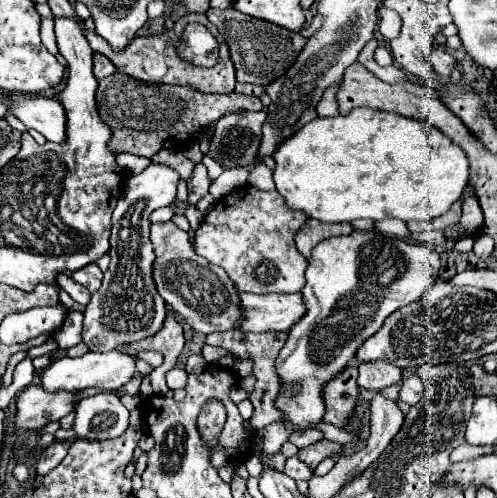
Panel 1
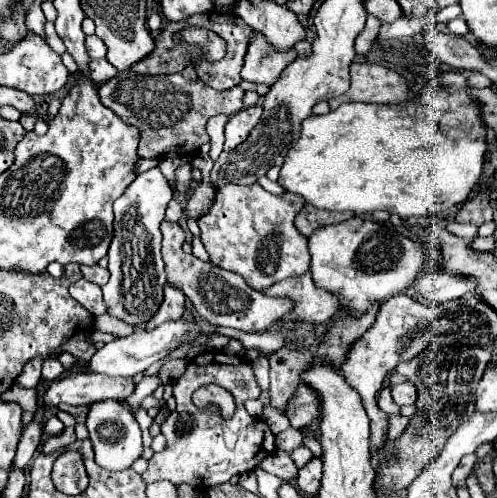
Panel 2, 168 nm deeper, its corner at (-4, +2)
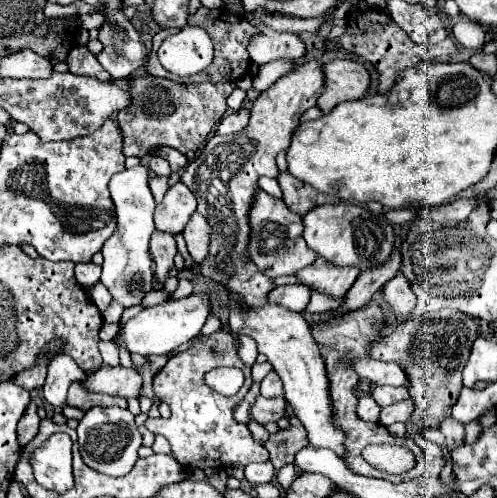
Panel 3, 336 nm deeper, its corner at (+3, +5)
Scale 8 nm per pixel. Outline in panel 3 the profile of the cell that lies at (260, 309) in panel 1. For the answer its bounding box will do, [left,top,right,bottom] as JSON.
[296,258,360,296]

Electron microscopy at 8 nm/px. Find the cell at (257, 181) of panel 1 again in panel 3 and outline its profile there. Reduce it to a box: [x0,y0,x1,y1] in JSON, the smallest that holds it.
[260,178,282,198]

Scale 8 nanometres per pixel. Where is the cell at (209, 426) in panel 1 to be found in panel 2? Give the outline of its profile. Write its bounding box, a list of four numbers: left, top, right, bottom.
[193,385,235,419]

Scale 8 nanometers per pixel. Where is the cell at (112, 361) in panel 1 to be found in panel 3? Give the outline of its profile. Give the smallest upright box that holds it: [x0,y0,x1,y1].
[114,290,212,356]

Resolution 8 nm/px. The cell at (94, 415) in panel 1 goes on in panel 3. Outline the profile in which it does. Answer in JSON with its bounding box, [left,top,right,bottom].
[76,406,142,476]

